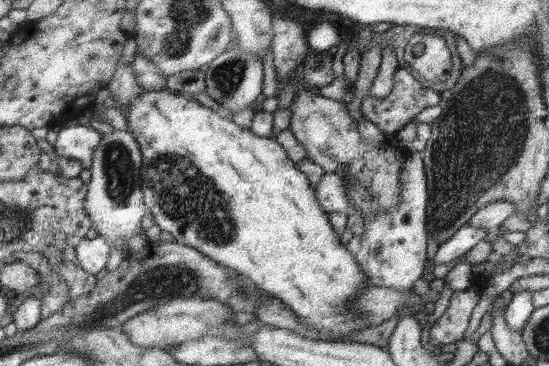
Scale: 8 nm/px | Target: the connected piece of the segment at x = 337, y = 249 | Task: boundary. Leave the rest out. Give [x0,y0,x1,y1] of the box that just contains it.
[125,87,367,341]

